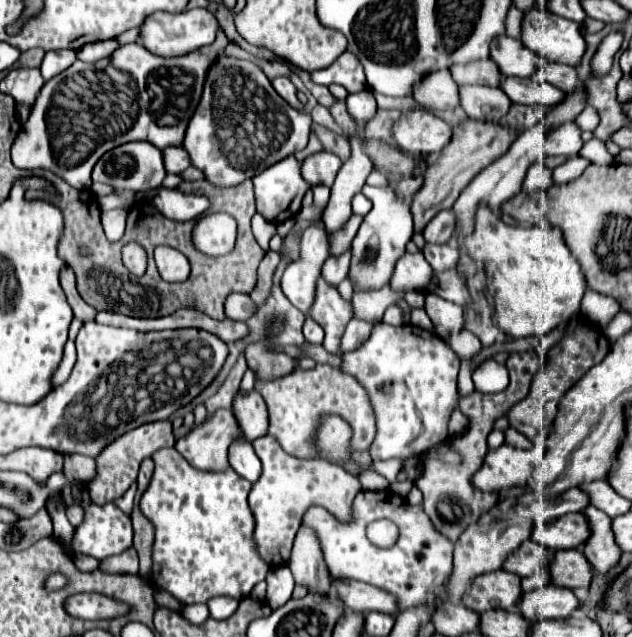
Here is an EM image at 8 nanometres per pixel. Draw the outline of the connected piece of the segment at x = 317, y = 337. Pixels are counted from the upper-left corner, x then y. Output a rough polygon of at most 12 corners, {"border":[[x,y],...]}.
{"border":[[310,318],[304,336],[310,344],[322,344],[324,330]]}

